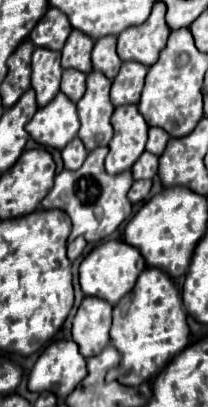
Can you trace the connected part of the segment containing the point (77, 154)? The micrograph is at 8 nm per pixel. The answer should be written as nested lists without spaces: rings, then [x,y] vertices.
[[[74,138],[64,150],[62,150],[62,158],[64,158],[64,168],[66,170],[78,170],[84,160],[88,156],[88,150],[84,148],[82,140],[80,138]]]

